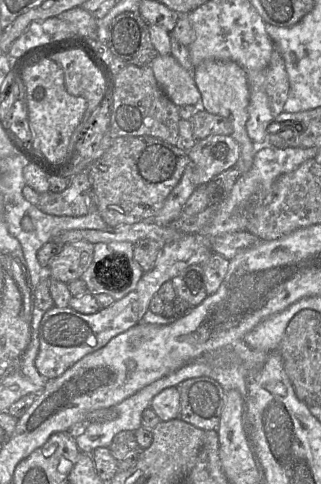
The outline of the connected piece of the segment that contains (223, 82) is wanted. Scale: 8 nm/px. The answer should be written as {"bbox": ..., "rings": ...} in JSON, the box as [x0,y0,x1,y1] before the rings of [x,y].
{"bbox":[192,60,259,174],"rings":[[[205,60],[194,67],[192,74],[195,84],[201,93],[200,108],[226,118],[232,124],[233,133],[231,136],[240,145],[240,158],[236,164],[236,168],[240,174],[246,173],[253,165],[259,146],[249,137],[246,128],[249,118],[250,90],[245,71],[237,63],[232,61]]]}

